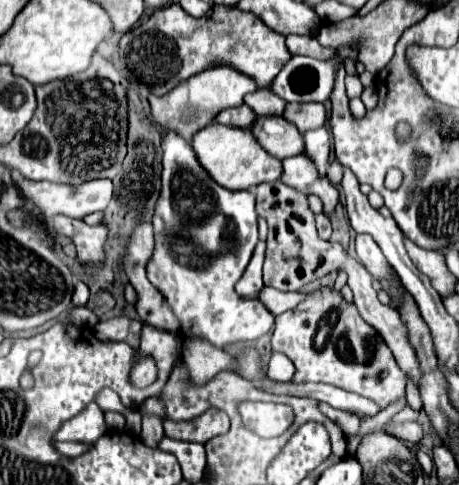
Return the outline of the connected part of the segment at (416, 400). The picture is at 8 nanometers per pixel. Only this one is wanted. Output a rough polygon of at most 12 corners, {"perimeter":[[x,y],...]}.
{"perimeter":[[407,377],[406,400],[408,405],[420,411],[420,392]]}

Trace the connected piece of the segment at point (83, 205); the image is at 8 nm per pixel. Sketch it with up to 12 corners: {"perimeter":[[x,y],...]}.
{"perimeter":[[14,180],[20,194],[48,220],[56,214],[84,218],[104,210],[110,180],[74,188]]}

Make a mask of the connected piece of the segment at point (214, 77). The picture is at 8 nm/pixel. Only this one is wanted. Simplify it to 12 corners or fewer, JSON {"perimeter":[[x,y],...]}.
{"perimeter":[[216,66],[164,96],[150,94],[160,128],[188,140],[258,86]]}

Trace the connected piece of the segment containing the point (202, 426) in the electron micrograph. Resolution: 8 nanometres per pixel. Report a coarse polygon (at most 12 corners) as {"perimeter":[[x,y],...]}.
{"perimeter":[[208,408],[186,422],[164,420],[164,434],[204,444],[230,428],[226,412]]}

